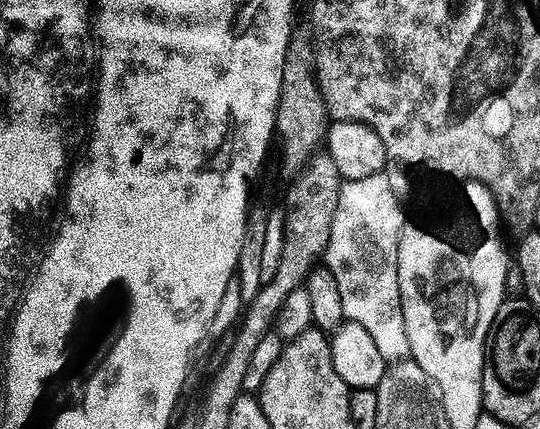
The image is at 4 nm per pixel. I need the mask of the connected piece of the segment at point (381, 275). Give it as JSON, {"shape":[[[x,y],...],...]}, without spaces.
{"shape":[[[384,173],[371,179],[344,182],[329,248],[323,256],[324,264],[339,283],[346,322],[363,327],[388,363],[402,362],[410,356],[399,291],[399,239],[407,224],[401,205],[402,198],[391,191]]]}

